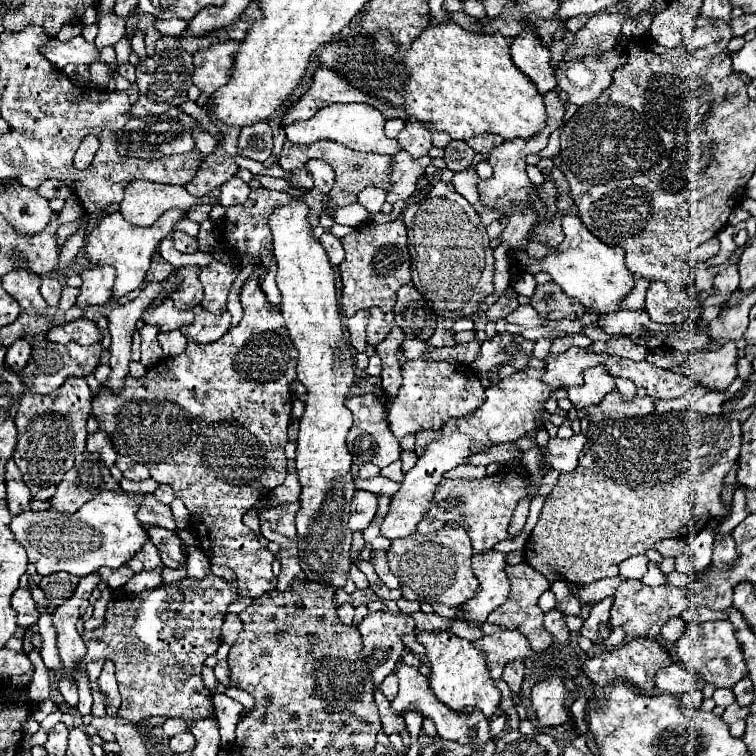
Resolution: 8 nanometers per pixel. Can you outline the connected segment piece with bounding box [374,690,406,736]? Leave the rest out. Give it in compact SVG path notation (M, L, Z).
M376 690L374 700L378 704L378 712L380 712L380 718L382 718L382 730L384 730L384 734L390 736L390 734L404 732L404 728L406 728L404 718L390 708L390 702L384 698L384 694L380 690Z

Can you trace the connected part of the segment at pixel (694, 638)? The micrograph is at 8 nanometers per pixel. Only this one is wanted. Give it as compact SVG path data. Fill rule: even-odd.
M716 620L716 622L702 622L702 624L688 622L684 634L676 642L676 656L706 684L714 684L718 688L734 688L738 680L748 678L744 650L736 638L736 630L730 624L730 620Z

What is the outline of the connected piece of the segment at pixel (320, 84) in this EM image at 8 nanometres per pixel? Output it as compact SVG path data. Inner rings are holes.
M318 68L312 76L310 88L288 108L288 112L282 116L280 122L282 122L282 126L288 126L298 120L308 120L308 118L312 118L312 114L318 108L324 108L332 102L366 102L366 104L372 104L374 108L378 108L386 120L388 118L410 120L408 114L404 112L404 108L394 108L378 98L362 94L356 88L348 86L346 80L340 78L334 70Z

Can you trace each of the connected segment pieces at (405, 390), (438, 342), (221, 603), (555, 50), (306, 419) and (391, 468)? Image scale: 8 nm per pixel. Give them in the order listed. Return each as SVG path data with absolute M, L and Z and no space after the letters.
M408 360L402 364L404 382L390 406L388 422L392 434L400 440L404 450L414 450L414 438L406 438L420 430L440 430L450 418L469 416L485 400L485 390L474 372L466 366L446 360Z
M438 322L436 332L430 336L430 340L428 340L428 342L432 342L432 346L436 346L436 348L456 344L456 342L452 340L452 330L450 330L450 328L446 328L442 322Z
M211 572L200 581L189 579L172 584L162 582L163 586L154 590L110 602L104 624L96 630L84 630L82 640L88 648L84 672L94 696L92 716L108 716L106 696L96 684L104 660L112 660L116 666L122 696L120 718L134 724L150 716L182 718L192 728L196 720L212 716L212 698L202 684L200 670L204 660L222 644L220 626L228 614L228 606L238 598L238 582L228 582Z
M567 31L563 40L554 41L552 43L552 46L551 46L552 58L550 60L550 65L552 66L552 68L558 67L558 64L560 60L562 60L562 58L564 57L569 44L572 44L571 37L566 36L568 33L573 33L573 32Z
M300 200L278 206L268 224L274 236L274 256L278 262L276 282L282 294L282 316L300 354L296 366L298 380L306 386L306 410L300 418L294 458L302 484L302 508L296 514L300 564L310 582L342 588L348 578L352 544L348 512L354 494L354 478L350 476L352 456L346 448L352 414L344 400L354 382L354 348L344 336L336 298L336 276L322 244L312 236L308 206Z
M398 460L396 462L393 462L389 466L382 468L380 474L388 479L391 479L394 482L400 483L404 478L401 461Z

